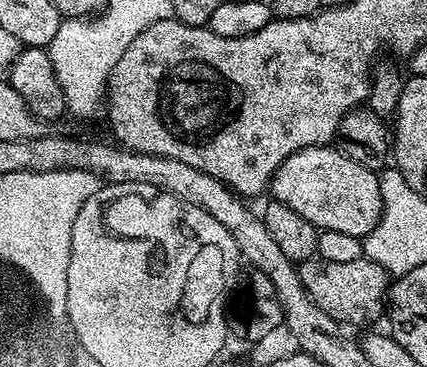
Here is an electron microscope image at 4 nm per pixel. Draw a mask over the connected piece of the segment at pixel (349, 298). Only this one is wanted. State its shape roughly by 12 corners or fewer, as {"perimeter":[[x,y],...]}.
{"perimeter":[[369,259],[299,264],[310,297],[336,323],[386,311],[390,276]]}

